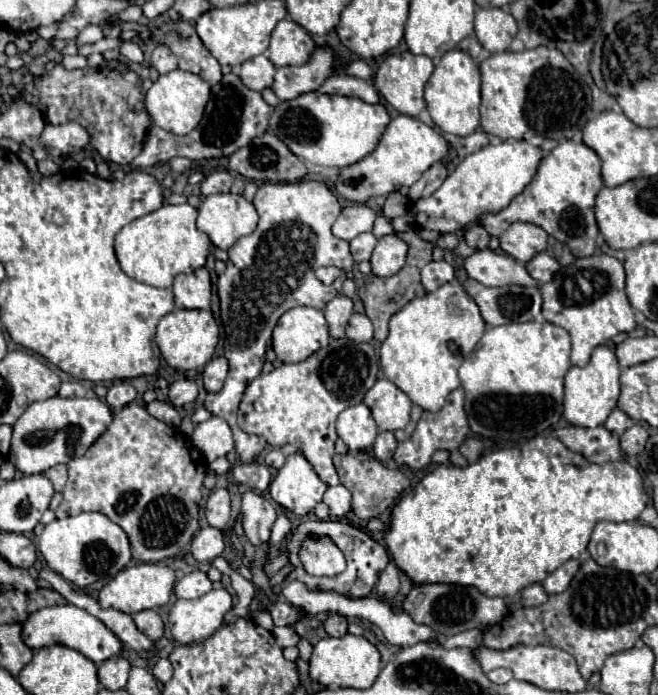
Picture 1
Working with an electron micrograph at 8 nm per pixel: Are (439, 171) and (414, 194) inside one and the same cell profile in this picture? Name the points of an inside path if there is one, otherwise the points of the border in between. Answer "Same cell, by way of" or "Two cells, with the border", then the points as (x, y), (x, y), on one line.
Same cell, by way of (421, 184)

